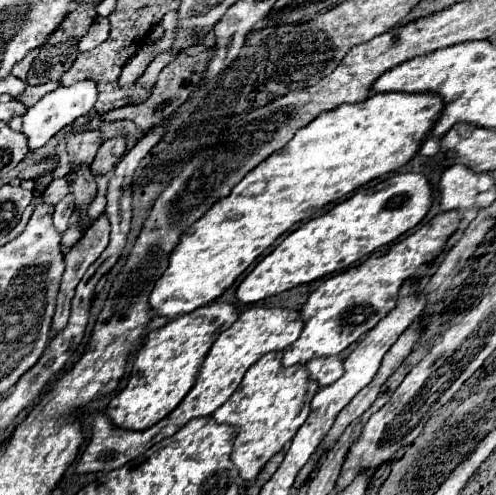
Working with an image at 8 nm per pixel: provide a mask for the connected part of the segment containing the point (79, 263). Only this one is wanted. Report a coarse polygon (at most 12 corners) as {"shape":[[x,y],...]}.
{"shape":[[103,214],[65,254],[53,330],[67,326],[71,300],[87,268],[109,244]]}

